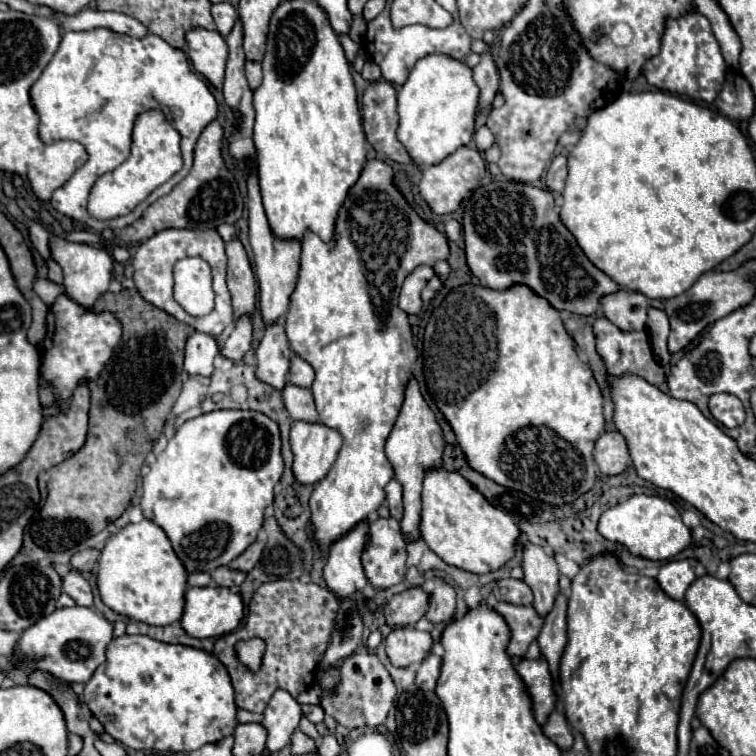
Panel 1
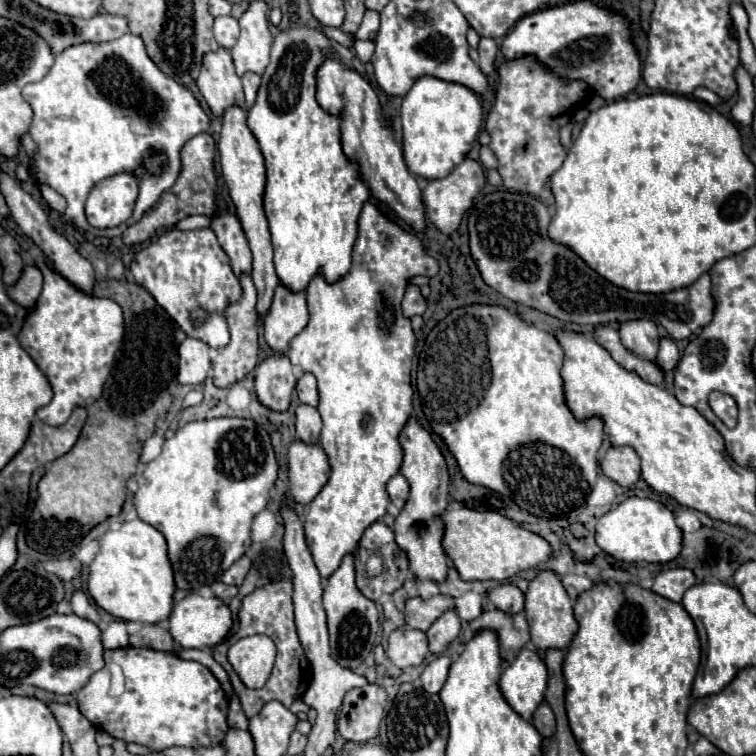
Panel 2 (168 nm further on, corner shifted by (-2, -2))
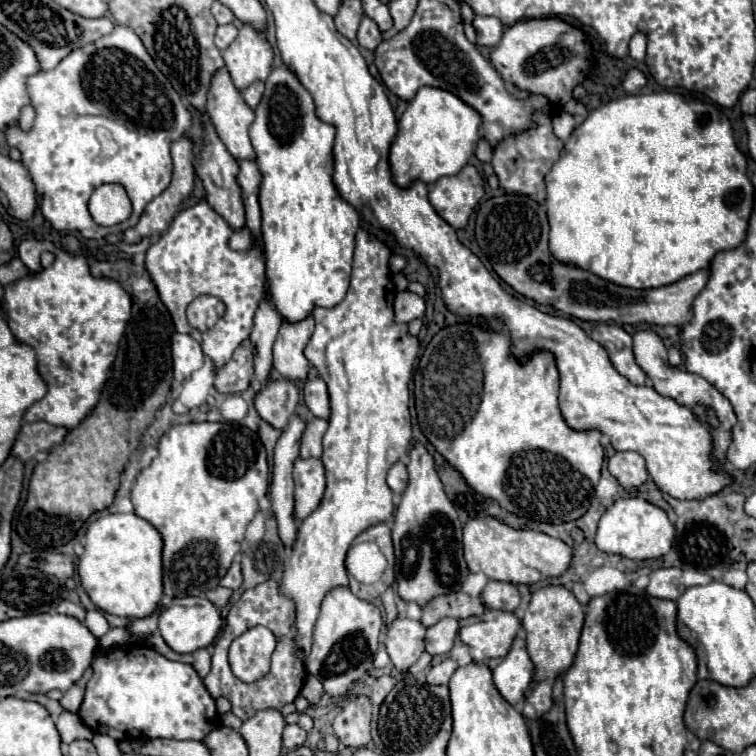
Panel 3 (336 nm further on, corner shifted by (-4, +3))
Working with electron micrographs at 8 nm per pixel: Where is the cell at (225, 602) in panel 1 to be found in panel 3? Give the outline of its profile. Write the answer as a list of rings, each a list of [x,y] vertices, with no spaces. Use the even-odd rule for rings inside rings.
[[[202,596],[174,598],[172,604],[160,614],[160,622],[158,622],[158,630],[160,630],[162,638],[166,640],[166,644],[174,652],[180,652],[180,654],[210,646],[214,642],[214,638],[218,636],[220,628],[222,628],[220,610],[208,598],[202,598]]]

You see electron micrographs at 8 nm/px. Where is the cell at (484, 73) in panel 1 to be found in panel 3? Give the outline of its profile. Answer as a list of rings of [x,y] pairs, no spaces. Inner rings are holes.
[[[476,16],[474,30],[476,30],[476,44],[492,48],[494,44],[498,44],[504,28],[502,28],[500,20],[494,16]]]

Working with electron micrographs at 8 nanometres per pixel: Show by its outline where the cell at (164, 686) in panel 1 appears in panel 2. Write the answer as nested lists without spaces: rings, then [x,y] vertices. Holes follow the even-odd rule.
[[[124,647],[124,649],[112,649],[104,651],[106,665],[96,671],[88,685],[76,693],[78,707],[82,715],[100,731],[106,731],[114,739],[122,739],[126,743],[140,743],[146,745],[152,751],[162,751],[168,747],[212,747],[220,745],[224,739],[224,733],[228,731],[226,713],[228,713],[228,701],[224,697],[224,691],[216,677],[200,663],[196,661],[182,661],[166,651],[154,651],[154,649],[136,649],[136,647]],[[110,667],[120,667],[124,685],[116,691],[112,687],[112,673]]]

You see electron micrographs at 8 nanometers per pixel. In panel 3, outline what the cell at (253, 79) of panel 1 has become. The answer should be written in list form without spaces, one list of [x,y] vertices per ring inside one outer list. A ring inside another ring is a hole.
[[[256,80],[254,84],[250,84],[250,86],[246,86],[242,90],[242,96],[244,96],[244,100],[246,100],[246,104],[250,108],[256,108],[258,102],[260,102],[260,98],[262,98],[262,92],[264,92],[264,82]]]

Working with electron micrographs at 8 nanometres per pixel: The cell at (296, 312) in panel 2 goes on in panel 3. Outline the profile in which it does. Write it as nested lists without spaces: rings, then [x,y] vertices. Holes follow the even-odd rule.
[[[308,316],[300,322],[284,320],[274,342],[274,368],[290,380],[306,380],[308,376],[308,360],[302,350],[308,344],[314,332],[314,318]]]

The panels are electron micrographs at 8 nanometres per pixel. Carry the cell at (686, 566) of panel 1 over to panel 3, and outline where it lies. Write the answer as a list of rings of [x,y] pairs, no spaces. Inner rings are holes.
[[[658,568],[650,574],[650,584],[646,592],[656,598],[666,598],[666,600],[676,600],[684,586],[680,584],[682,570],[680,568]]]

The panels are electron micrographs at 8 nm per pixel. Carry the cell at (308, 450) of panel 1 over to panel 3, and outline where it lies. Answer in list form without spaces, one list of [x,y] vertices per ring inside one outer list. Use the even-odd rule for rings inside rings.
[[[298,458],[294,462],[294,516],[298,520],[304,520],[322,500],[324,486],[326,486],[326,474],[324,464],[320,458],[302,460]]]

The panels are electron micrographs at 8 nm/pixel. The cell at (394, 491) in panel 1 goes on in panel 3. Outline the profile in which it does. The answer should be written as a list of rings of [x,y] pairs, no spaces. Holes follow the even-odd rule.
[[[396,462],[388,472],[388,486],[392,488],[392,492],[402,494],[406,490],[406,484],[408,484],[406,464],[404,462]]]

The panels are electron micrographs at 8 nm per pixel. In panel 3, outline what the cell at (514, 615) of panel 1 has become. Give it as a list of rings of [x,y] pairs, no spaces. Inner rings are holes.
[[[486,610],[482,616],[460,620],[460,640],[470,648],[474,662],[504,658],[522,622],[512,612]]]

